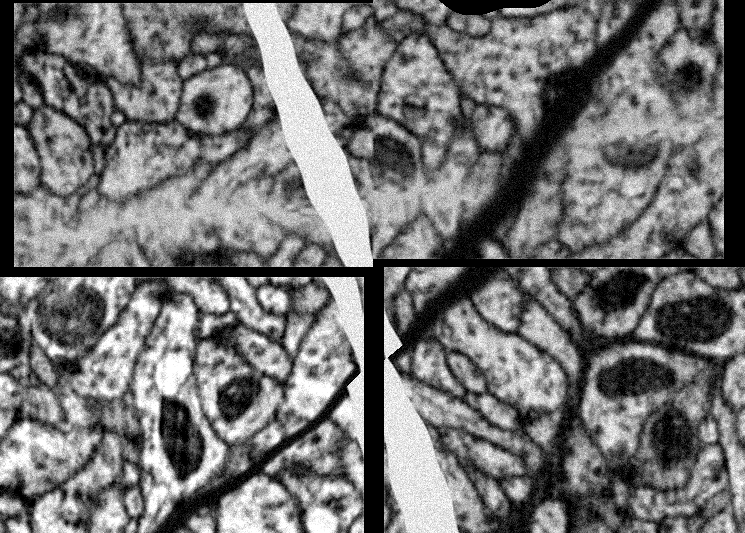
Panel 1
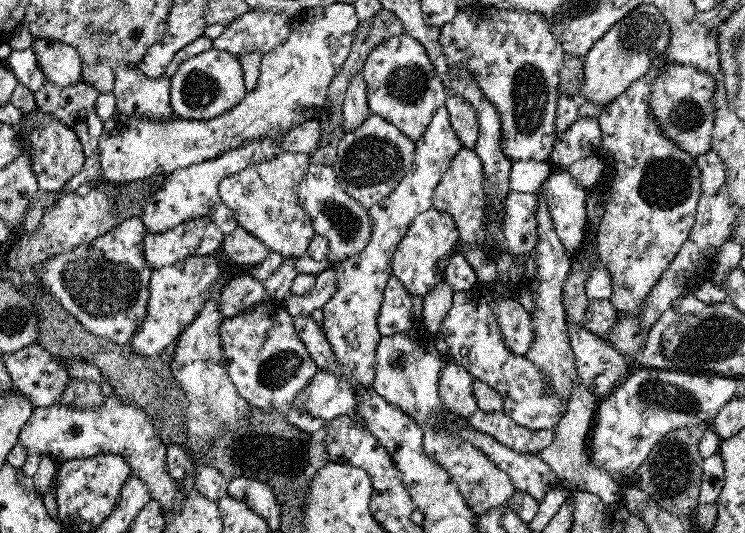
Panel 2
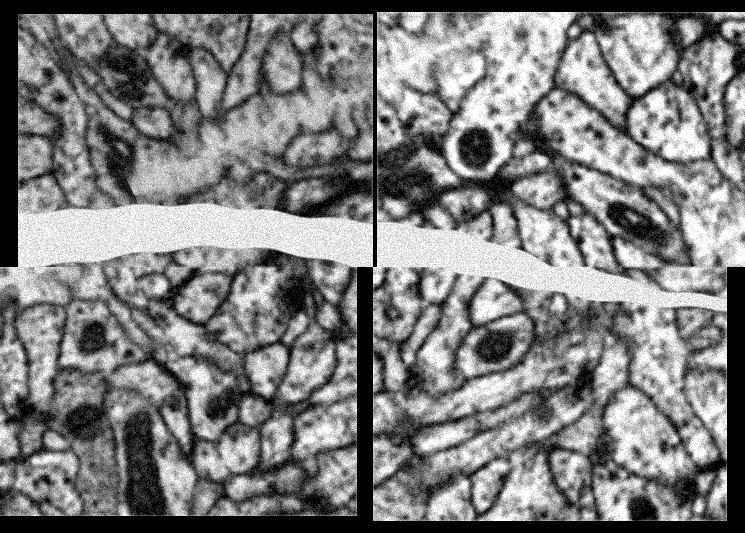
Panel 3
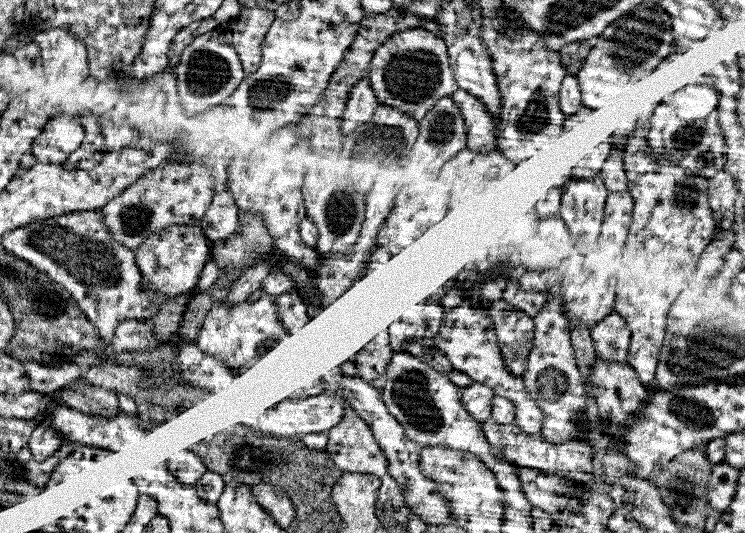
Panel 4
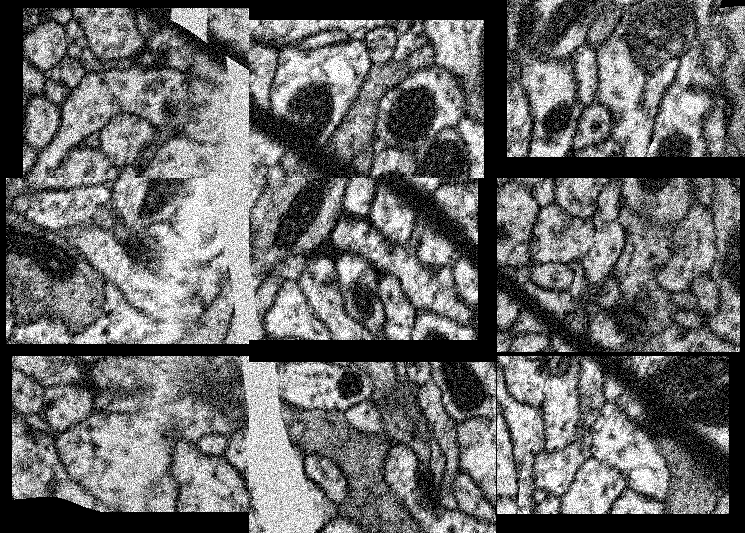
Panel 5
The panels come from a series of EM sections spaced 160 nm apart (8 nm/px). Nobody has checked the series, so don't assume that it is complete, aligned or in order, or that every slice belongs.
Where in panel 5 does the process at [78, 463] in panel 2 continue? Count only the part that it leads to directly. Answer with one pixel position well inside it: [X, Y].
[105, 456]

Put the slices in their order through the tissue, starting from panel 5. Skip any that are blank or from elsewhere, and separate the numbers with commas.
5, 4, 2, 1, 3

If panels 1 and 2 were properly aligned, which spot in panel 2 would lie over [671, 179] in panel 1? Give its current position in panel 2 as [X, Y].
[694, 214]

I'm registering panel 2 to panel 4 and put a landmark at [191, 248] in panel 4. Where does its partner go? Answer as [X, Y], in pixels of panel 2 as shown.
[210, 270]

